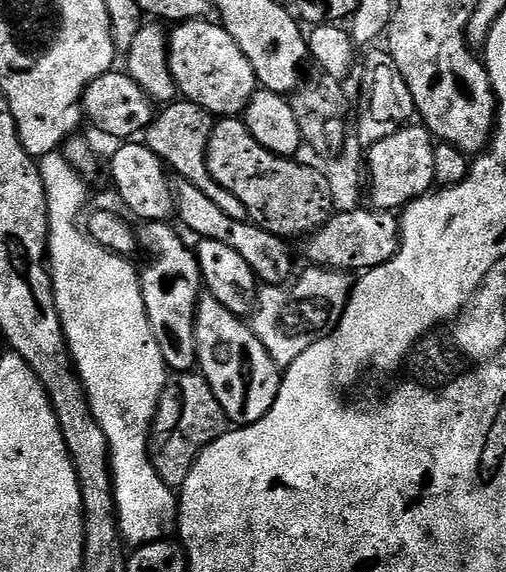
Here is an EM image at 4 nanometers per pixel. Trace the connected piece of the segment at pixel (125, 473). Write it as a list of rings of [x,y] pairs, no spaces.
[[[54,151],[42,157],[38,166],[47,199],[47,259],[51,270],[51,285],[55,291],[55,305],[67,339],[67,348],[71,351],[75,375],[83,384],[83,393],[87,395],[87,404],[91,407],[91,417],[99,423],[107,439],[117,497],[120,537],[124,541],[135,540],[139,544],[166,540],[176,531],[179,501],[173,489],[157,474],[151,461],[149,441],[151,425],[155,423],[155,411],[167,389],[169,369],[161,354],[161,346],[157,346],[157,338],[153,338],[153,330],[149,326],[139,281],[140,269],[134,268],[127,261],[130,259],[126,255],[102,248],[85,235],[80,220],[84,215],[83,199],[87,196],[87,188],[83,185],[84,177],[72,168],[69,161]]]

